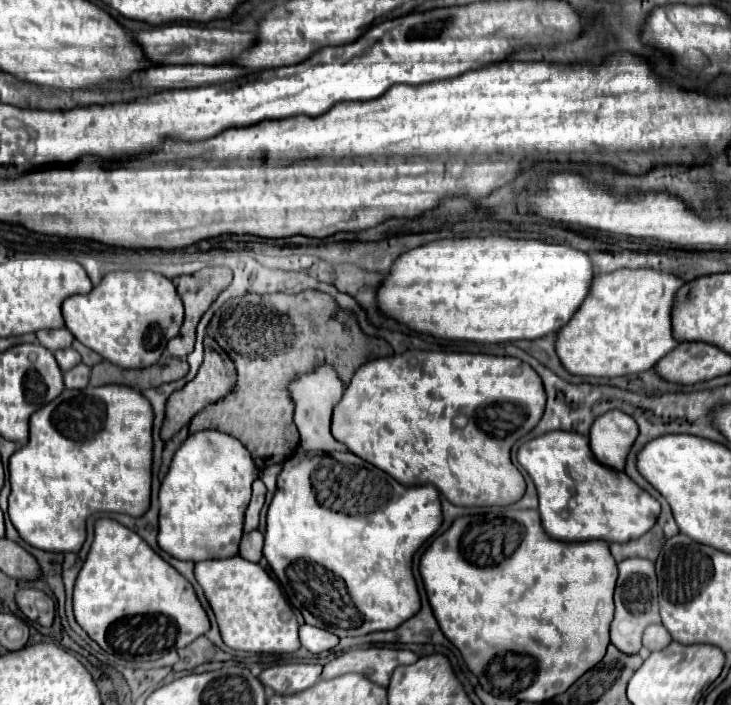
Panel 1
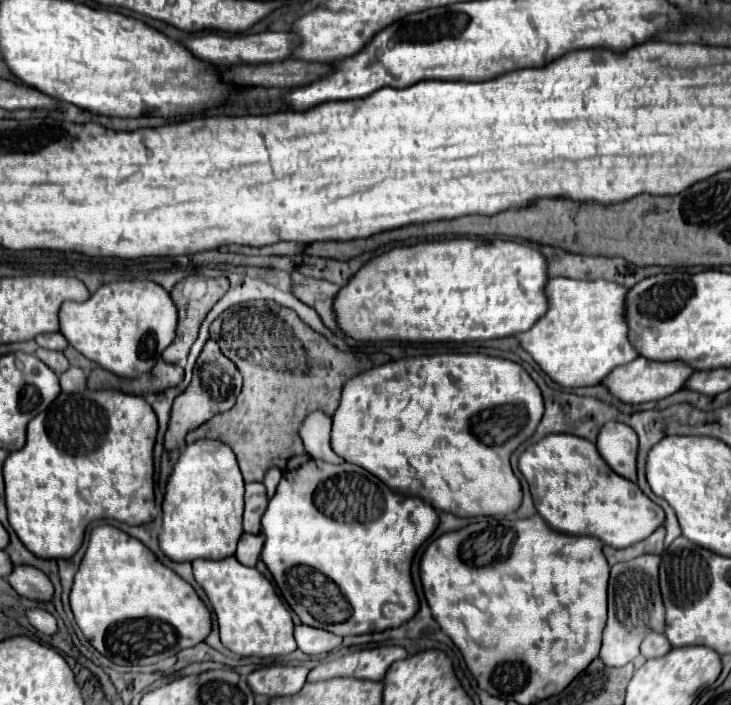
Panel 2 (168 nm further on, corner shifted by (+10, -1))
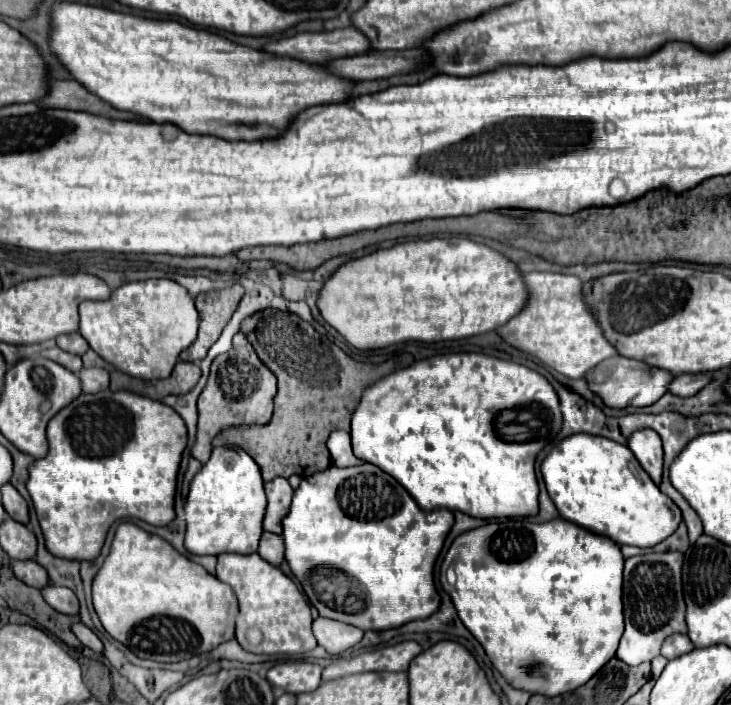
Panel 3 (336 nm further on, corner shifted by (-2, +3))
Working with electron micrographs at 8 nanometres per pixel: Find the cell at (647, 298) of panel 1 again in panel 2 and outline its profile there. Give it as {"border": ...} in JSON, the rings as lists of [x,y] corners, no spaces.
{"border":[[[550,278],[544,286],[548,300],[546,314],[528,330],[514,338],[534,358],[534,362],[560,386],[596,386],[616,366],[638,358],[628,342],[628,328],[624,318],[624,294],[628,288],[596,280],[584,282],[574,278]]]}

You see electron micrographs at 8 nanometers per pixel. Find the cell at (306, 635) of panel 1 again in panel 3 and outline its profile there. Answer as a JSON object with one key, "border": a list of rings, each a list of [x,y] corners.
{"border":[[[316,618],[312,622],[312,632],[318,640],[318,644],[328,652],[328,654],[340,654],[348,648],[352,648],[354,644],[358,644],[364,636],[362,630],[358,630],[356,626],[348,626],[336,620],[328,620],[328,618]]]}

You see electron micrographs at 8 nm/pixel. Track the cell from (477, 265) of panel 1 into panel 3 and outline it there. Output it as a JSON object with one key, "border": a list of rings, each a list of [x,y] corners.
{"border":[[[452,236],[426,242],[410,240],[346,262],[324,282],[318,308],[322,318],[354,348],[376,350],[406,340],[442,342],[494,332],[520,314],[526,308],[528,298],[530,290],[514,260],[486,244],[472,242],[464,236]]]}

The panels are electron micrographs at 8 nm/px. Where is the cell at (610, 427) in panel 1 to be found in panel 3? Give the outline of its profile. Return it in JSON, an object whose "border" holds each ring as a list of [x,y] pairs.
{"border":[[[642,428],[642,430],[636,430],[628,438],[626,446],[632,450],[632,454],[636,456],[640,466],[648,472],[652,482],[660,484],[660,478],[662,478],[662,442],[660,442],[660,436],[650,428]]]}

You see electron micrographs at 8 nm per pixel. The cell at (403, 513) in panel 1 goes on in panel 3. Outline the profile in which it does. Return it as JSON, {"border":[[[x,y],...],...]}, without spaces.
{"border":[[[360,464],[360,466],[352,466],[352,468],[338,468],[338,466],[330,466],[328,470],[316,472],[308,478],[304,478],[298,486],[298,490],[294,490],[294,500],[292,500],[292,508],[288,512],[288,516],[284,518],[284,544],[286,544],[286,562],[294,574],[294,578],[302,584],[304,594],[308,598],[308,602],[318,610],[320,616],[324,618],[332,618],[344,624],[352,624],[360,630],[388,630],[388,628],[398,628],[406,622],[412,620],[420,620],[420,618],[428,618],[430,614],[434,614],[440,608],[440,594],[434,586],[434,562],[444,546],[444,540],[454,524],[454,514],[450,510],[438,508],[432,512],[424,512],[422,508],[418,508],[416,500],[404,490],[404,486],[400,486],[390,474],[382,472],[378,466],[374,464]]]}

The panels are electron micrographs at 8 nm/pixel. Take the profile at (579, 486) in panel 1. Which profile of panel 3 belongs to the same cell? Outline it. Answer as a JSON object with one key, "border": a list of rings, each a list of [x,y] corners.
{"border":[[[572,434],[568,438],[564,438],[544,458],[540,472],[542,472],[548,494],[564,520],[574,522],[582,528],[588,528],[596,534],[604,534],[620,546],[630,544],[630,546],[638,546],[638,548],[652,548],[658,542],[662,542],[664,538],[668,538],[682,520],[680,508],[666,494],[662,494],[658,490],[658,486],[642,470],[642,466],[632,456],[632,452],[626,446],[616,444],[604,436]]]}

